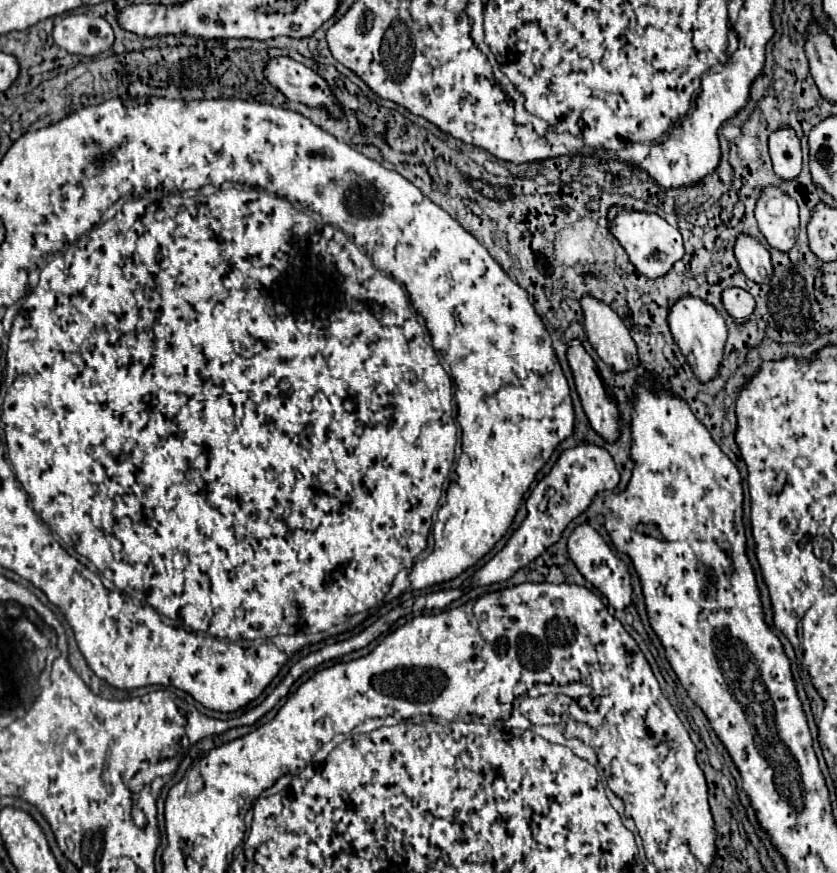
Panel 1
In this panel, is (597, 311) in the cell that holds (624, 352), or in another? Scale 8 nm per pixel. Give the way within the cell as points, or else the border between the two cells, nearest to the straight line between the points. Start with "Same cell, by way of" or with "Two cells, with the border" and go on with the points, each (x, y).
Same cell, by way of (617, 331)

